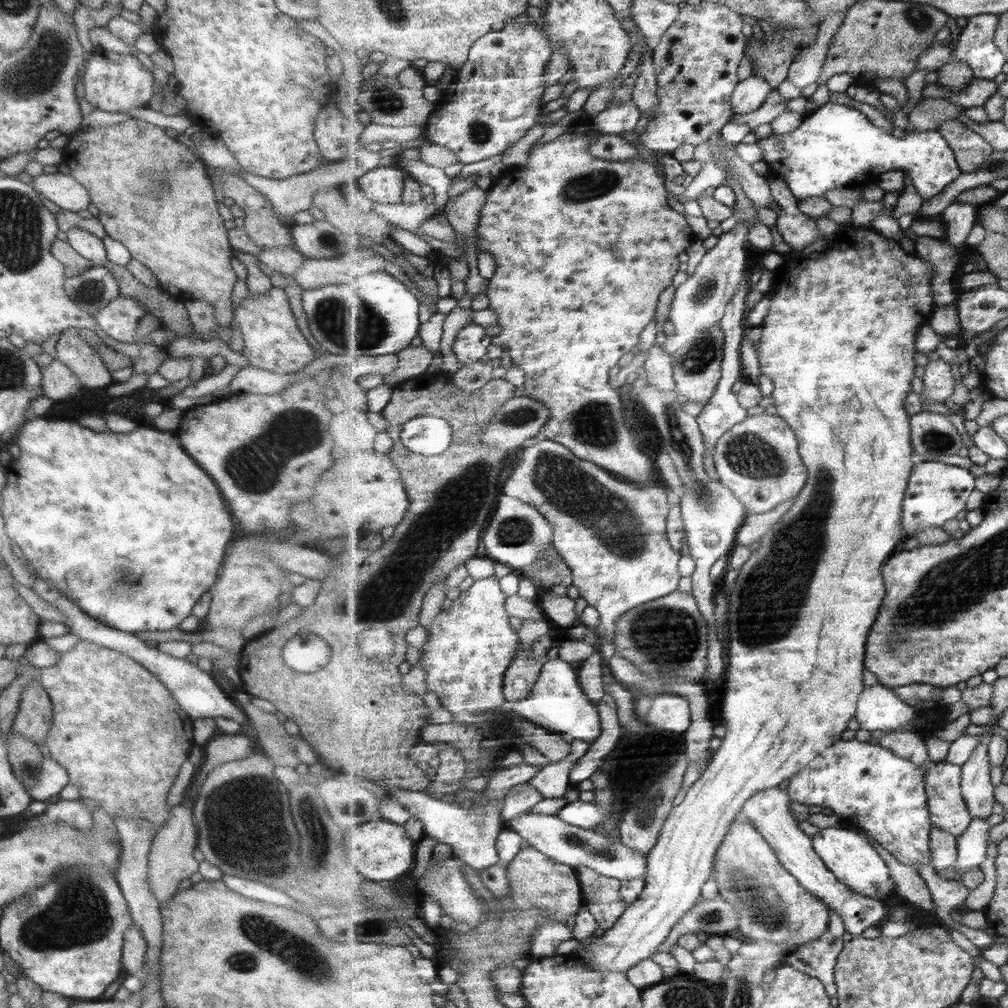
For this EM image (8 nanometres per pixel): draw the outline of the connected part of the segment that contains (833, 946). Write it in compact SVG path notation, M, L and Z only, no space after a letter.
M828 929L819 939L794 950L787 962L796 970L823 980L830 996L836 998L839 996L836 971L846 945L843 937L836 938Z

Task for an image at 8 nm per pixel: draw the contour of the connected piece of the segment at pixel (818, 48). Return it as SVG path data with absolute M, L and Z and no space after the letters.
M839 12L829 16L820 25L817 39L811 47L804 51L792 64L788 80L797 88L808 88L818 83L823 75L829 52L831 51L836 34L844 24L847 12Z

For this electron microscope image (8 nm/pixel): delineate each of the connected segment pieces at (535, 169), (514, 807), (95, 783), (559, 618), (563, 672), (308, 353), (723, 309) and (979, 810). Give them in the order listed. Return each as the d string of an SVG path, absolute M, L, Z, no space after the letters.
M580 116L577 122L566 134L556 139L552 143L546 143L542 147L535 146L531 150L529 162L524 168L511 168L505 172L499 179L495 180L490 189L491 195L482 211L482 219L477 229L478 233L478 250L479 252L490 252L494 255L498 264L497 271L490 280L489 289L486 291L491 301L491 309L499 315L499 324L503 327L503 332L494 336L494 344L502 348L508 348L509 354L514 361L526 372L526 396L535 398L543 402L548 408L552 409L552 420L546 424L545 435L550 440L555 440L560 444L568 445L582 460L590 460L608 469L616 476L633 481L639 484L652 484L661 480L656 460L652 460L648 454L644 454L634 440L632 430L626 426L626 414L620 390L615 387L610 378L610 370L620 364L620 360L629 352L632 352L639 346L643 332L656 320L660 298L664 290L674 284L676 274L680 272L682 266L682 254L687 252L687 248L699 237L696 236L688 220L676 212L670 206L668 200L667 178L660 174L660 170L645 162L642 156L638 160L628 160L628 162L617 162L600 160L590 153L590 144L598 140L604 133L597 127L596 122L592 122L590 116Z
M531 782L514 786L510 790L510 794L506 796L506 800L504 800L502 819L508 823L508 821L518 816L531 812L535 806L538 806L538 804L546 799L546 795Z
M78 640L72 650L62 653L60 660L52 667L40 669L39 680L42 683L42 687L44 687L44 691L48 693L53 706L53 723L46 740L47 748L52 760L56 760L58 764L64 766L68 771L69 784L77 786L83 799L94 800L97 803L96 806L103 808L111 818L124 815L125 817L150 821L153 824L153 835L156 836L161 826L169 821L171 810L168 811L166 807L166 798L168 792L170 792L170 787L178 776L178 771L190 756L194 745L192 737L193 719L177 705L168 688L156 676L150 674L146 668L142 668L138 662L134 662L125 653L110 650L84 640Z
M541 588L537 597L547 618L566 629L576 626L580 620L577 610L577 600L568 595L557 595L552 589Z
M558 658L548 662L541 675L535 690L528 696L528 699L523 702L505 702L500 708L500 712L515 712L541 727L546 727L552 733L570 734L574 739L578 738L578 740L594 744L604 732L602 716L600 716L597 703L592 702L586 696L582 684L580 684L579 667Z
M272 287L262 294L250 292L234 310L245 344L242 352L250 366L278 374L290 374L304 368L316 358L315 349L298 329L284 289Z
M744 221L728 234L722 234L717 245L708 251L704 260L696 267L696 272L676 291L668 319L677 326L677 333L668 336L662 345L667 351L672 354L678 352L683 342L696 338L704 330L710 330L724 320L732 299L738 295L738 291L744 285L746 272L753 264L750 261L750 252L746 248L752 226L754 221Z
M992 724L991 725L991 731L985 732L981 736L980 746L976 748L976 754L966 762L966 766L963 767L963 793L964 798L966 799L966 802L968 803L968 806L970 807L970 810L972 811L972 814L976 817L989 817L994 814L994 804L996 802L999 802L997 797L997 787L992 784L992 762L990 759L990 744L992 744L993 738L995 738L996 734L992 731Z

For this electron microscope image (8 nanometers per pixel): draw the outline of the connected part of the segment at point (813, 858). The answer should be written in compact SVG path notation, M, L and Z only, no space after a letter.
M776 787L755 794L744 805L743 815L757 826L760 833L764 833L764 836L771 842L771 845L775 848L775 851L778 853L780 860L785 864L786 868L790 869L812 894L816 894L818 898L822 898L822 901L827 902L832 910L842 916L848 932L853 935L856 934L856 936L862 936L868 928L872 928L872 926L879 928L886 921L888 918L888 904L880 899L874 899L864 896L864 894L854 893L852 888L847 884L844 884L836 876L836 873L832 872L832 869L826 864L826 861L816 850L814 837L803 829L803 826L801 825L802 820L795 815L793 800L787 789Z

